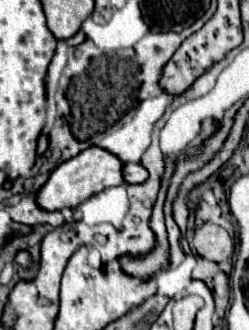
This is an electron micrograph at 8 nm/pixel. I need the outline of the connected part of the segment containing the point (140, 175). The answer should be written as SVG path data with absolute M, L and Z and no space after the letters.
M125 163L123 165L123 179L125 179L125 183L143 183L147 179L147 171L139 163Z

